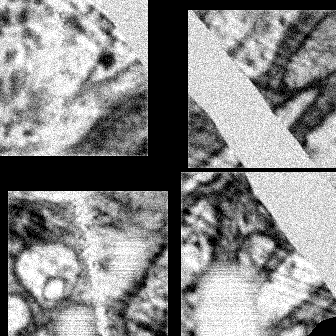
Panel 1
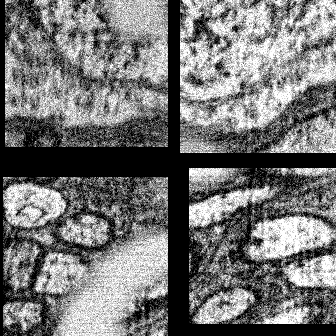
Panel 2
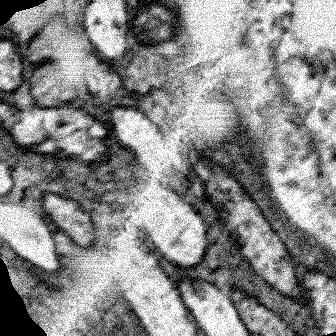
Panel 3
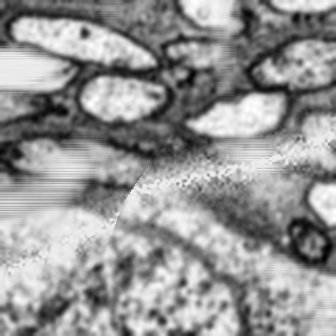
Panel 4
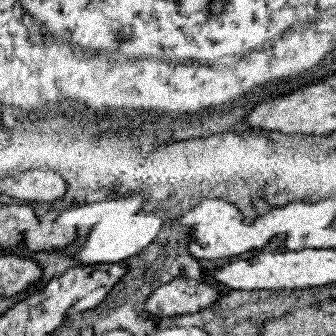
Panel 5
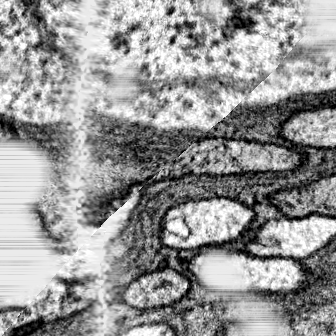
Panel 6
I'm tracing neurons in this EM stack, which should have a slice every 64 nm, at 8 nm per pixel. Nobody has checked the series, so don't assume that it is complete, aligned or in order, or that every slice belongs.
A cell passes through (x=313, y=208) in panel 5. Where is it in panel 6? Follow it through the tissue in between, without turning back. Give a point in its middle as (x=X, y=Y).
(x=289, y=238)

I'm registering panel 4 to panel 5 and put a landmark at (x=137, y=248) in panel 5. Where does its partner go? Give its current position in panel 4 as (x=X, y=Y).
(x=249, y=92)

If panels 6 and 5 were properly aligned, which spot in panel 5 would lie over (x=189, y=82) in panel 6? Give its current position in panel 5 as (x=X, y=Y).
(x=165, y=54)

